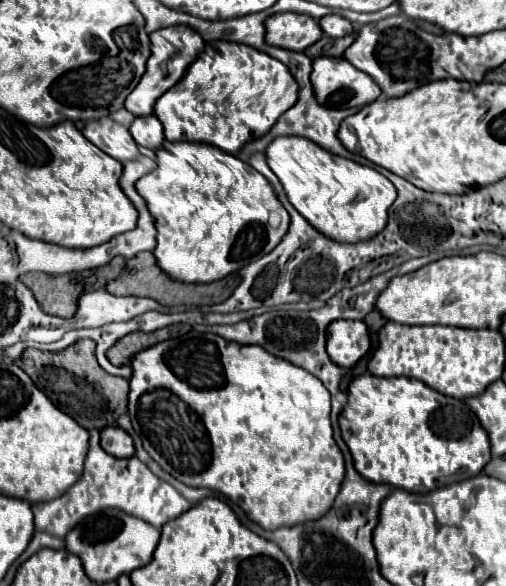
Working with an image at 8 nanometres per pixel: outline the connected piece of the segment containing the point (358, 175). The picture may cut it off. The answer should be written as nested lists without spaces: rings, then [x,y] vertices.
[[[275,138],[267,150],[267,164],[281,180],[289,202],[319,232],[337,242],[361,242],[387,224],[387,210],[397,198],[395,186],[371,166],[335,156],[307,138]]]

